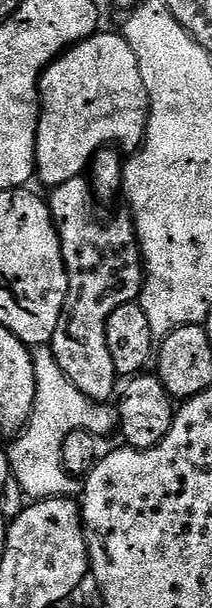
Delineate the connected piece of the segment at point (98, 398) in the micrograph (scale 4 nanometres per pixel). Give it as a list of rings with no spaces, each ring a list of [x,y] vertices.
[[[83,177],[70,179],[50,188],[49,206],[67,270],[67,300],[49,346],[65,377],[69,377],[69,381],[73,381],[73,385],[77,385],[77,389],[81,389],[85,397],[89,397],[94,403],[107,403],[116,398],[115,382],[120,382],[121,376],[113,369],[113,356],[109,353],[109,345],[105,345],[105,325],[109,321],[109,313],[113,313],[117,305],[134,303],[143,292],[143,254],[135,232],[135,221],[127,213],[110,215],[107,212],[110,210],[101,206],[90,182]]]

